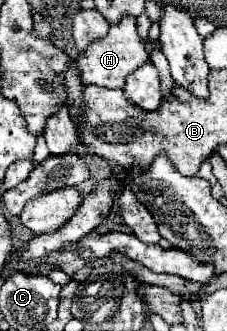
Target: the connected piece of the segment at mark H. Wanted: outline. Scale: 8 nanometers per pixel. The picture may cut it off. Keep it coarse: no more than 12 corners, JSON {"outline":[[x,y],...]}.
{"outline":[[121,16],[77,58],[83,84],[121,88],[149,54]]}

